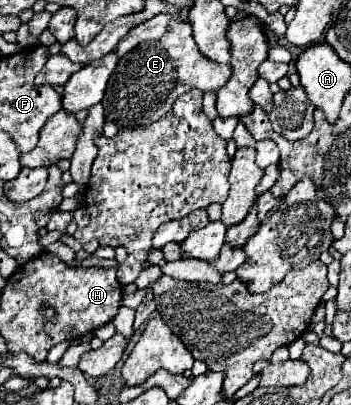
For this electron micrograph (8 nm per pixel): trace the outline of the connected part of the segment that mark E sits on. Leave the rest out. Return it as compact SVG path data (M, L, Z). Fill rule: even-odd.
M176 16L168 24L168 30L160 40L138 44L118 62L116 70L108 80L106 94L102 100L106 120L114 122L118 128L148 126L160 116L164 116L172 108L174 100L184 92L192 88L198 88L202 92L218 90L230 80L230 76L230 66L218 64L202 56L202 52L194 44L190 22Z

